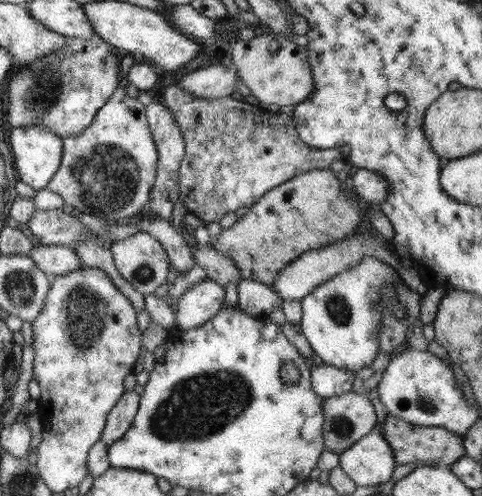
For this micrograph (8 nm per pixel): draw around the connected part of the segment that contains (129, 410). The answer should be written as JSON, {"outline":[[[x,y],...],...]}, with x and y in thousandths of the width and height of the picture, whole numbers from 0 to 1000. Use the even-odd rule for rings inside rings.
{"outline":[[[261,788],[241,817],[232,821],[222,837],[218,861],[207,885],[220,897],[232,897],[245,889],[263,865],[274,857],[280,837],[288,825],[288,806],[293,804],[280,788]]]}

